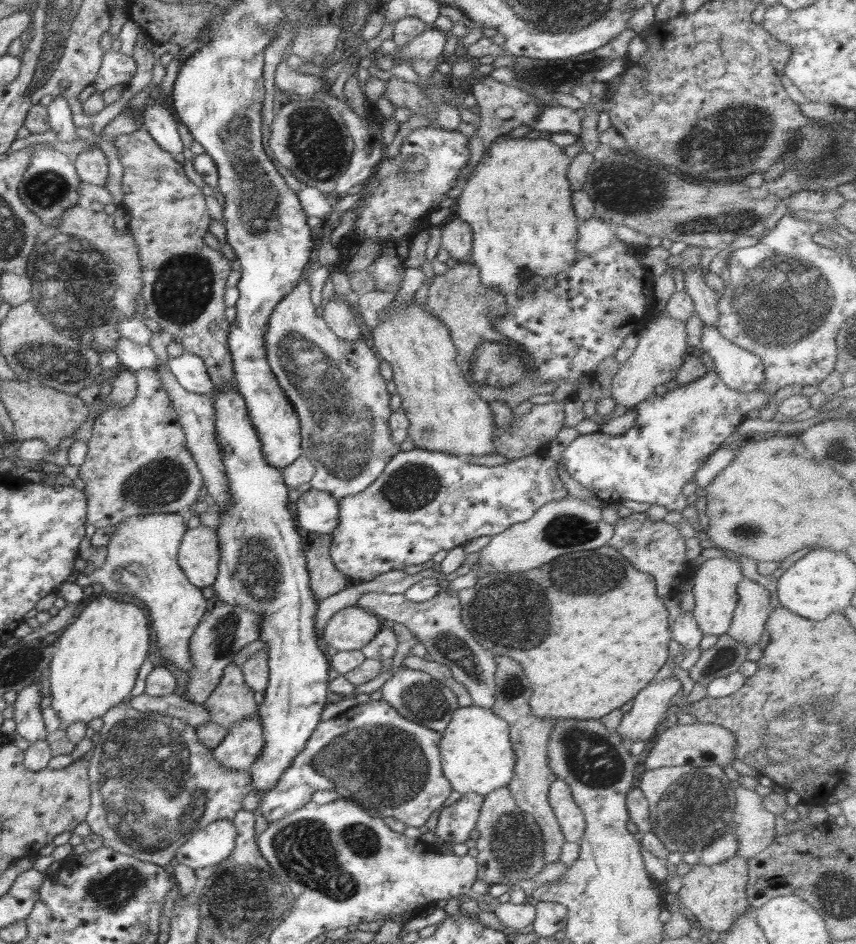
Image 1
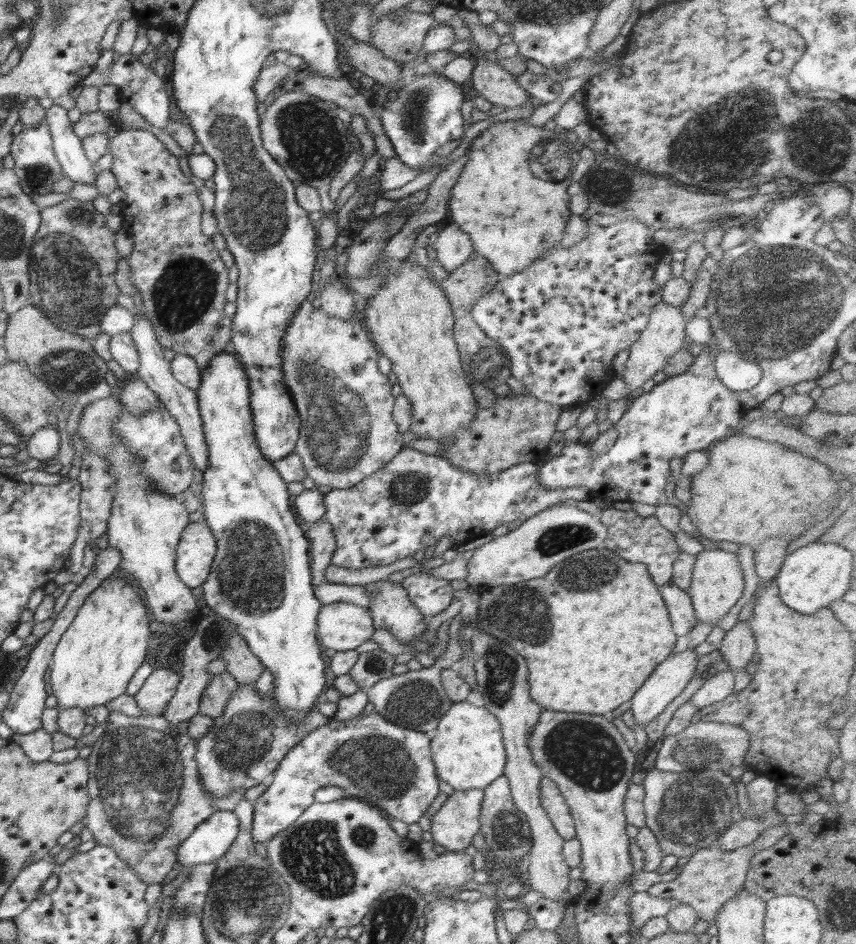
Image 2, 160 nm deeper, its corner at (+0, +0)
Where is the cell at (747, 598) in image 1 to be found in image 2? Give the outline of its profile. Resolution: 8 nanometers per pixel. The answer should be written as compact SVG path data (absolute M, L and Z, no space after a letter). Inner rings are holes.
M742 621L726 631L718 648L733 672L743 670L756 650L756 641L748 621Z

